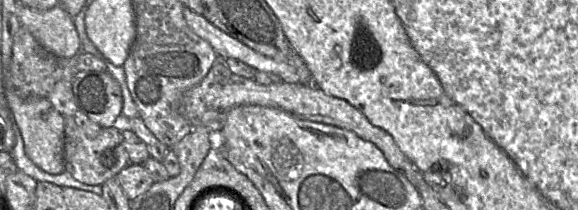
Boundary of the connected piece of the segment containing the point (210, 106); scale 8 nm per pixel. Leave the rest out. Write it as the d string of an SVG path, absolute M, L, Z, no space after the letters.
M220 58L213 64L204 79L187 90L182 99L182 114L193 126L201 126L216 135L223 128L230 109L240 105L258 105L276 108L292 113L300 118L336 126L354 132L363 140L375 144L388 163L402 173L416 188L420 185L422 172L400 150L393 137L379 127L372 125L366 116L347 101L327 95L320 88L302 83L258 84L255 79L247 79L234 74Z

